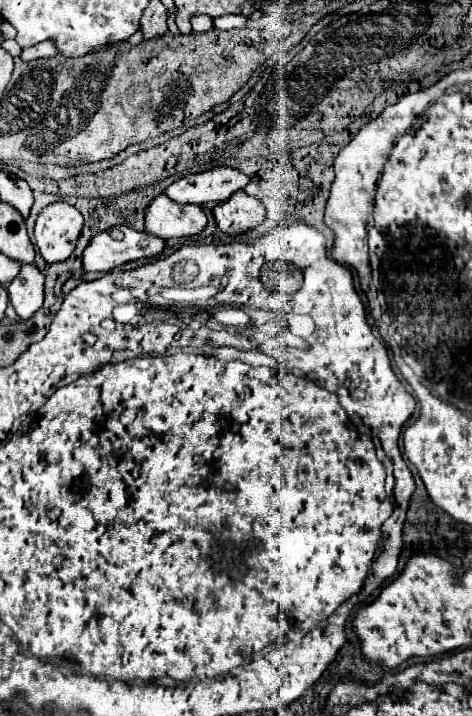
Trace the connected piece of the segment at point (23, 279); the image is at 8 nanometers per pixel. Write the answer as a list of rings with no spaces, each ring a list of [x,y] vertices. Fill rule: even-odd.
[[[34,263],[22,265],[20,275],[6,287],[10,305],[14,307],[20,321],[30,319],[44,301],[44,275]]]

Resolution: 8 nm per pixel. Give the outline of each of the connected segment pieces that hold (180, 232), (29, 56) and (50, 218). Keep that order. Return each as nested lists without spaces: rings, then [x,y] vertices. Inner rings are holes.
[[[164,193],[158,195],[146,211],[146,231],[168,237],[192,237],[206,227],[206,213],[198,205],[178,205]]]
[[[42,41],[34,47],[28,47],[22,51],[24,61],[34,61],[34,59],[50,59],[56,55],[56,47],[52,41]]]
[[[58,201],[42,209],[36,221],[34,237],[40,255],[46,263],[66,261],[82,233],[84,217],[76,211],[76,207]]]

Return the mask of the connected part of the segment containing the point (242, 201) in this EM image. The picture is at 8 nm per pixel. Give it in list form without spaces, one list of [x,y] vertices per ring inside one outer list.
[[[238,191],[226,203],[214,207],[216,225],[226,235],[240,235],[258,227],[266,217],[266,207],[260,199]]]

